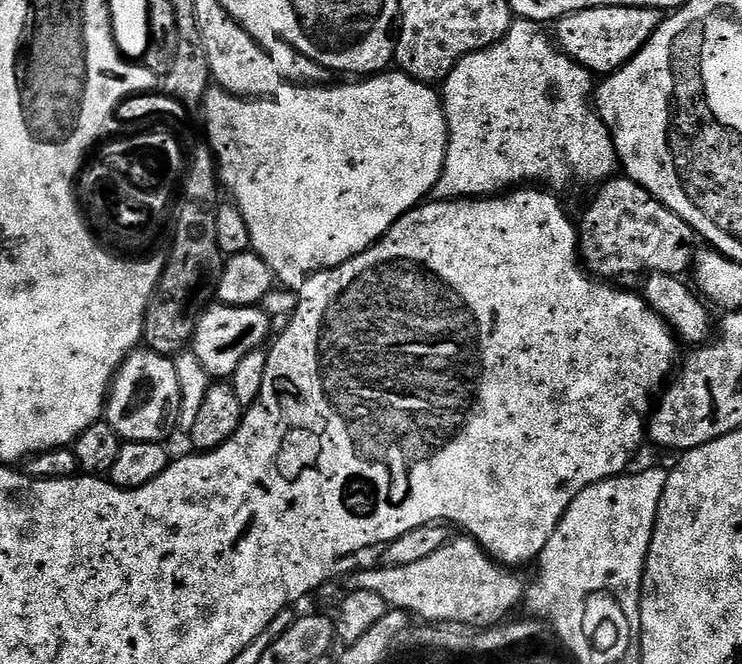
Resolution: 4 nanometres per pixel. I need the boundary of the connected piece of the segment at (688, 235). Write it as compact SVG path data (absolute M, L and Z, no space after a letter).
M627 178L609 179L601 183L599 188L600 193L593 198L584 217L578 220L580 258L593 277L616 286L624 286L622 284L634 279L639 272L680 278L685 275L683 272L687 268L689 271L693 267L698 251L698 237L685 220L678 218L678 214L674 214L661 200L655 200L641 184L635 184Z

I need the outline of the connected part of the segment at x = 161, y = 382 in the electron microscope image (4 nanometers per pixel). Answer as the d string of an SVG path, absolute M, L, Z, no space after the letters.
M144 346L129 352L121 361L120 368L112 379L112 386L108 389L106 419L125 441L159 437L159 432L172 419L180 416L180 387L175 359L167 360L163 351L156 351L160 350Z

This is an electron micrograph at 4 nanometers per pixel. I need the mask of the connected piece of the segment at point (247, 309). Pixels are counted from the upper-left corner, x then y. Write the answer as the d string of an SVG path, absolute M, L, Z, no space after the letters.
M212 302L201 311L196 329L192 331L190 348L213 377L231 377L243 356L264 344L262 342L268 332L268 316L262 309L250 304Z

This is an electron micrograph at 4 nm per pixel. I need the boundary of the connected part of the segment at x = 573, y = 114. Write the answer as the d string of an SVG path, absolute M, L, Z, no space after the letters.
M531 22L513 23L509 27L507 35L495 47L488 48L485 52L475 52L460 60L447 80L443 81L442 103L446 125L446 147L444 149L444 169L440 175L440 181L436 183L434 189L435 195L441 201L458 201L461 198L492 198L505 190L527 185L524 184L527 180L537 180L540 183L537 185L548 190L557 190L556 188L566 187L572 179L604 182L617 175L618 169L621 167L620 156L616 153L616 147L612 141L612 132L604 125L600 113L594 107L593 73L581 67L580 64L575 64L560 51L559 47L549 37L548 41L540 32L543 31Z

